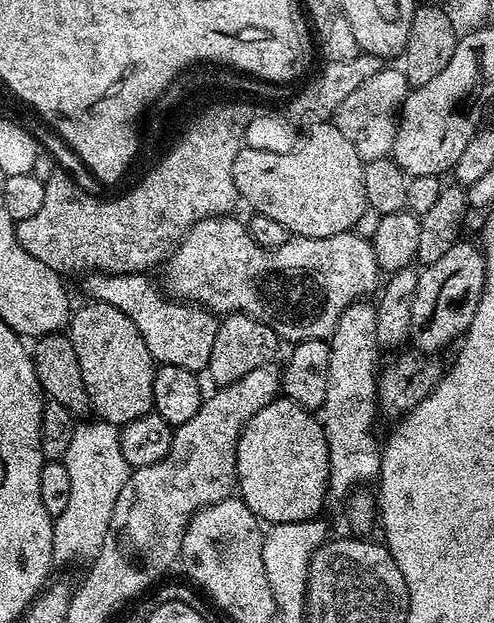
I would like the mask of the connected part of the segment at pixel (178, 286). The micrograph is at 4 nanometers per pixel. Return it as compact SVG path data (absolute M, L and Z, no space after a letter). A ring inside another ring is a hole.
M235 215L206 217L198 221L171 250L171 256L161 271L162 288L172 298L183 303L202 305L216 315L244 313L273 327L275 334L288 343L330 338L345 307L374 294L381 281L381 270L370 240L358 237L353 231L328 237L292 236L284 245L273 249L260 243L256 234L244 222L242 225Z

